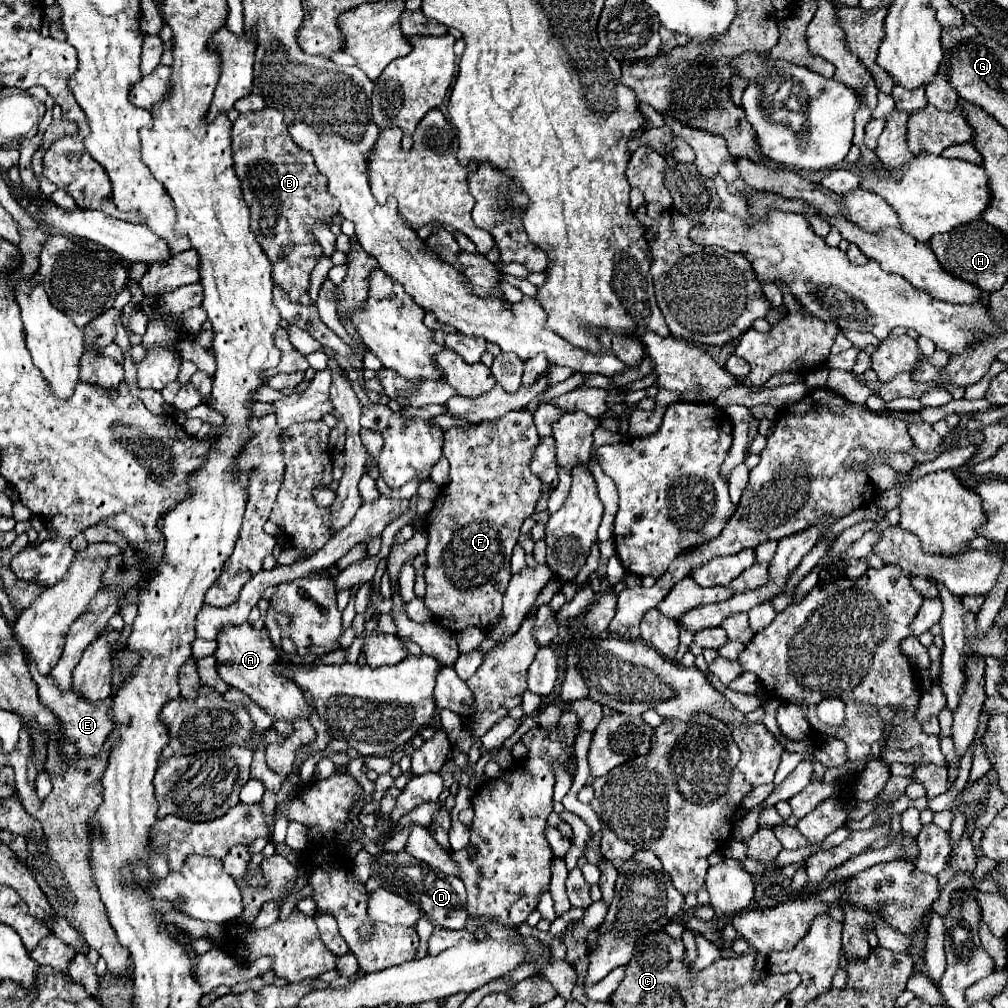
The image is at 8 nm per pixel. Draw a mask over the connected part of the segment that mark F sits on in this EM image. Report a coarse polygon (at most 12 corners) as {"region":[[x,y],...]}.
{"region":[[532,412],[444,432],[426,608],[498,628],[542,496]]}

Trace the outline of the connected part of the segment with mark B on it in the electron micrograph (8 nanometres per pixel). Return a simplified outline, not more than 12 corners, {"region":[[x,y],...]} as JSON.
{"region":[[282,112],[240,114],[252,232],[298,302],[338,200]]}

